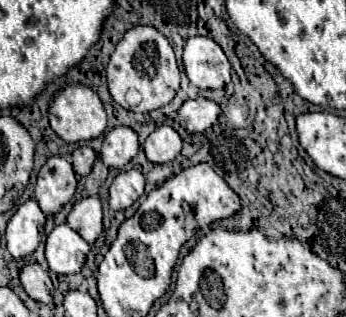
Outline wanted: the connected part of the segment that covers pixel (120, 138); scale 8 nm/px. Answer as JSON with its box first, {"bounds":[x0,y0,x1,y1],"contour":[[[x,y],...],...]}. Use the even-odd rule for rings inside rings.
{"bounds":[101,126,139,168],"contour":[[[117,126],[113,128],[101,148],[101,160],[109,168],[123,168],[129,160],[133,160],[139,152],[139,138],[135,130],[127,126]]]}

